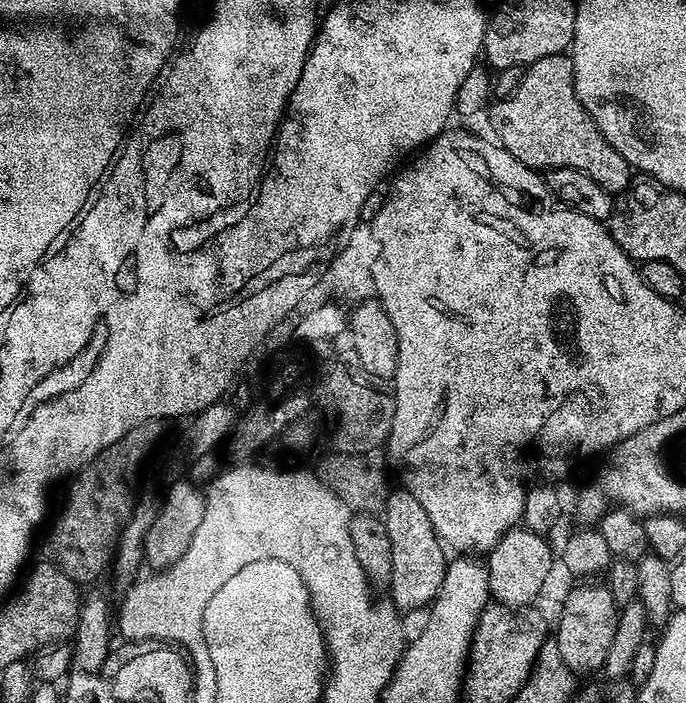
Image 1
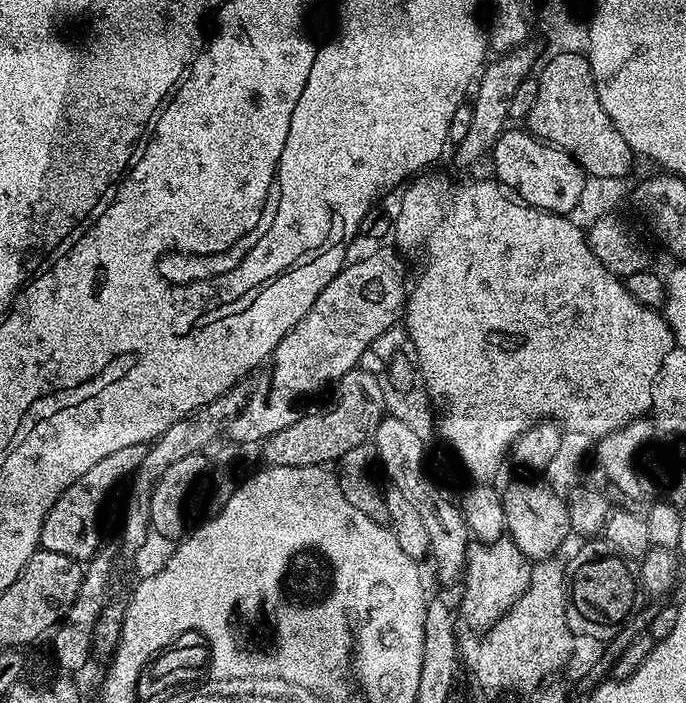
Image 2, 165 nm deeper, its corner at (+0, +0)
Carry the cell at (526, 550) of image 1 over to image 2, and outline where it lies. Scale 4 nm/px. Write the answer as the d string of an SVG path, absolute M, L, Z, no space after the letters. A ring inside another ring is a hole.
M520 480L508 489L503 489L502 499L507 539L516 543L529 562L553 559L557 555L556 551L563 546L564 539L570 536L572 523L568 517L569 503L547 482L535 484L532 480Z

